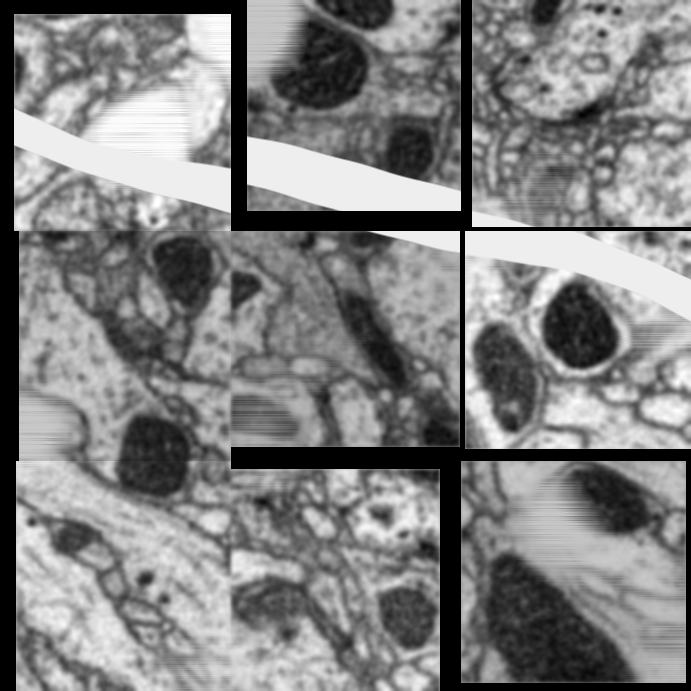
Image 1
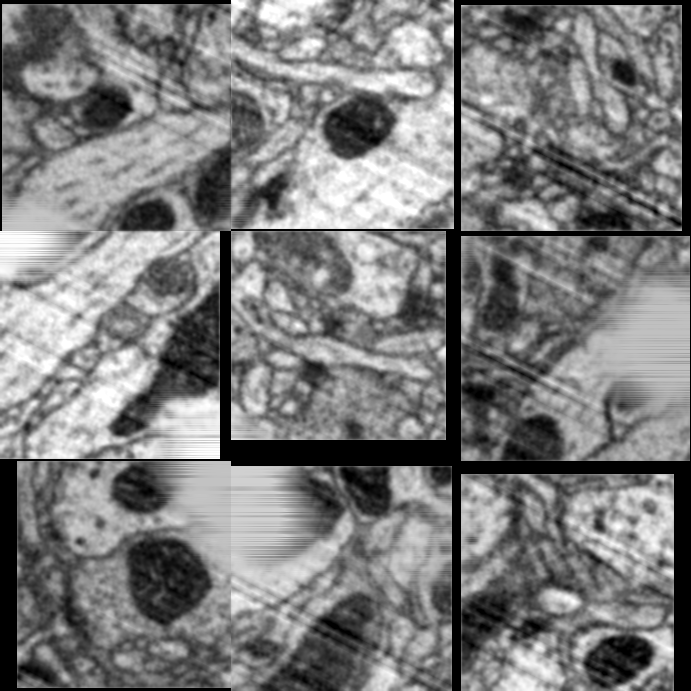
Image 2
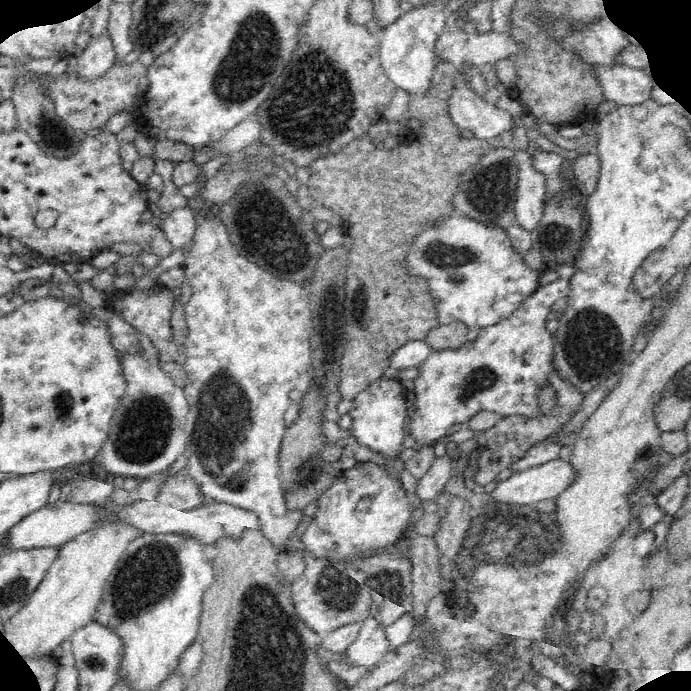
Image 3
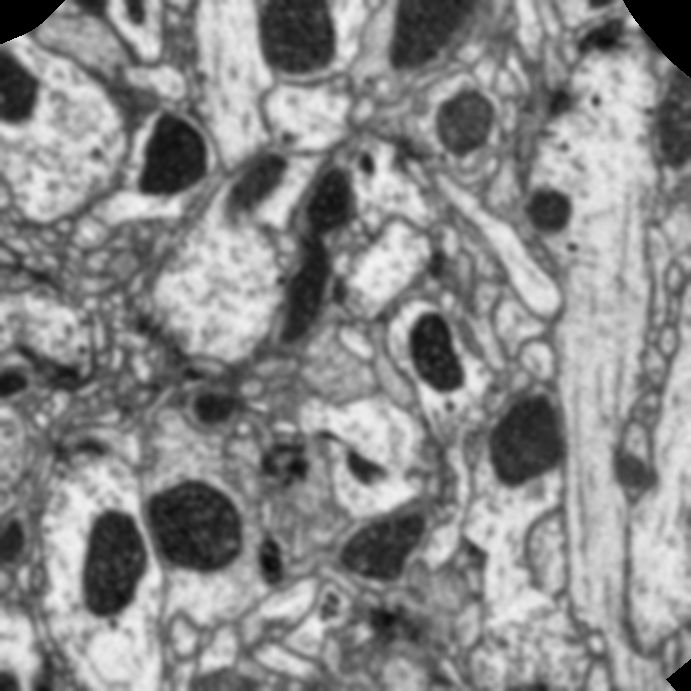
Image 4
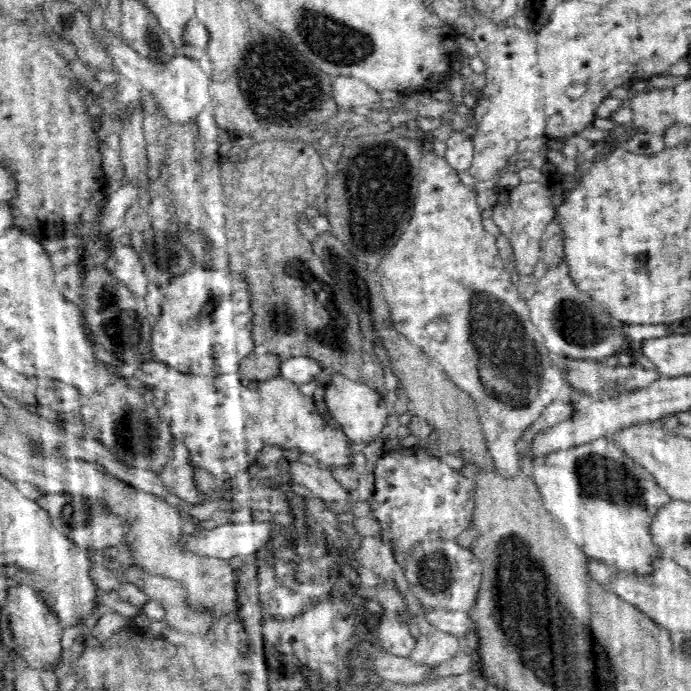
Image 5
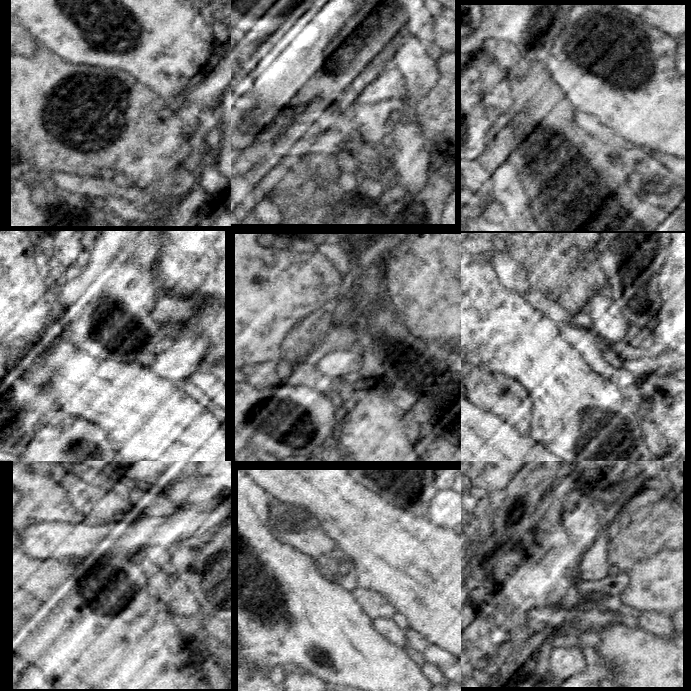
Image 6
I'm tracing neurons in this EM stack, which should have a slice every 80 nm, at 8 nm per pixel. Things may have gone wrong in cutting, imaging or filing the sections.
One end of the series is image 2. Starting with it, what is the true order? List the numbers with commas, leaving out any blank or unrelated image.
2, 6, 4, 1, 3, 5

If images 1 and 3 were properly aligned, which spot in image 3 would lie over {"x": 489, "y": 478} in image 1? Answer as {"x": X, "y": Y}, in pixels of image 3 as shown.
{"x": 274, "y": 523}

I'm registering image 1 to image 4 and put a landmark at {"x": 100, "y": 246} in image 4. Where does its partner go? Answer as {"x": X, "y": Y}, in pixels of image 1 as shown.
{"x": 568, "y": 188}

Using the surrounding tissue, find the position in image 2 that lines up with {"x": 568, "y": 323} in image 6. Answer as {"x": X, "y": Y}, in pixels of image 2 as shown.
{"x": 575, "y": 326}

